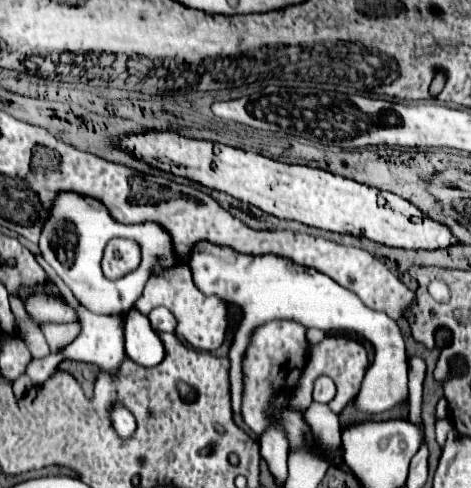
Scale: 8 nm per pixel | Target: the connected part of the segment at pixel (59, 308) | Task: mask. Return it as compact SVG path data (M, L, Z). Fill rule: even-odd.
M33 292L25 300L25 310L27 314L37 322L77 322L77 310L61 296L55 294L43 294L43 292Z

